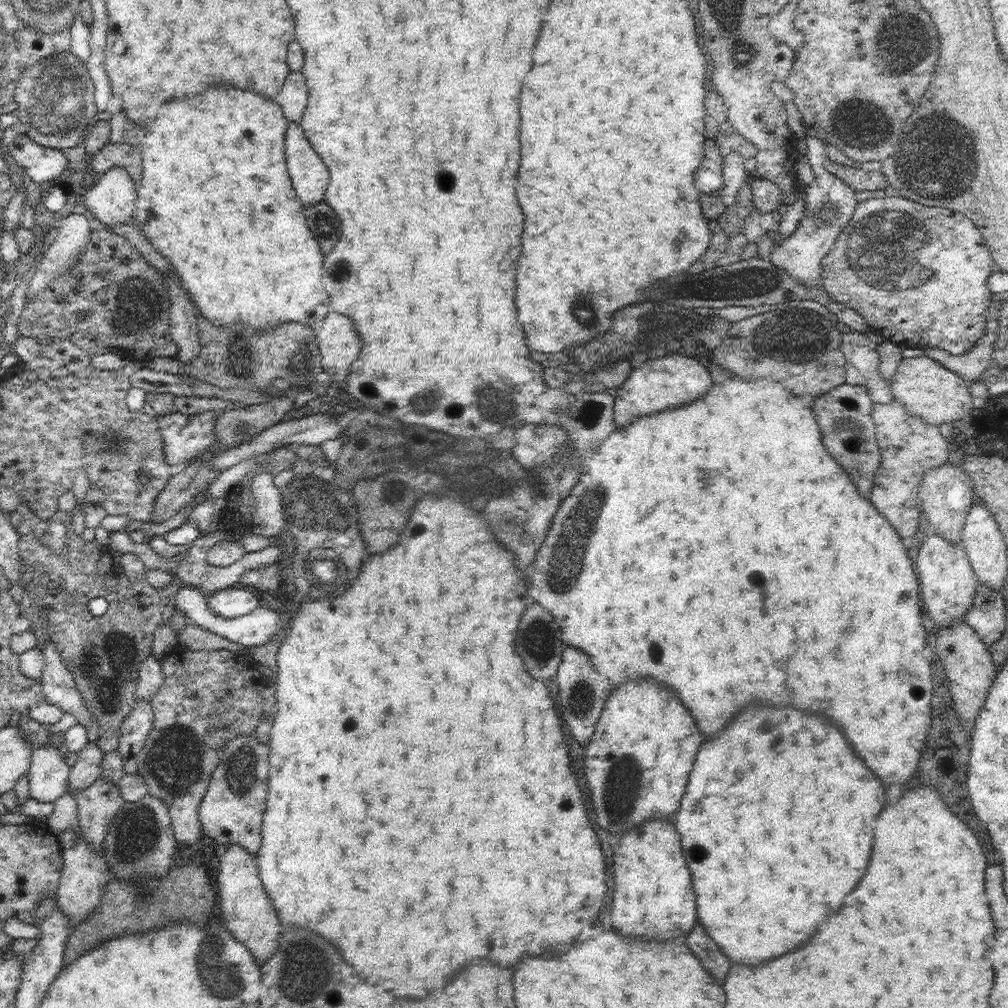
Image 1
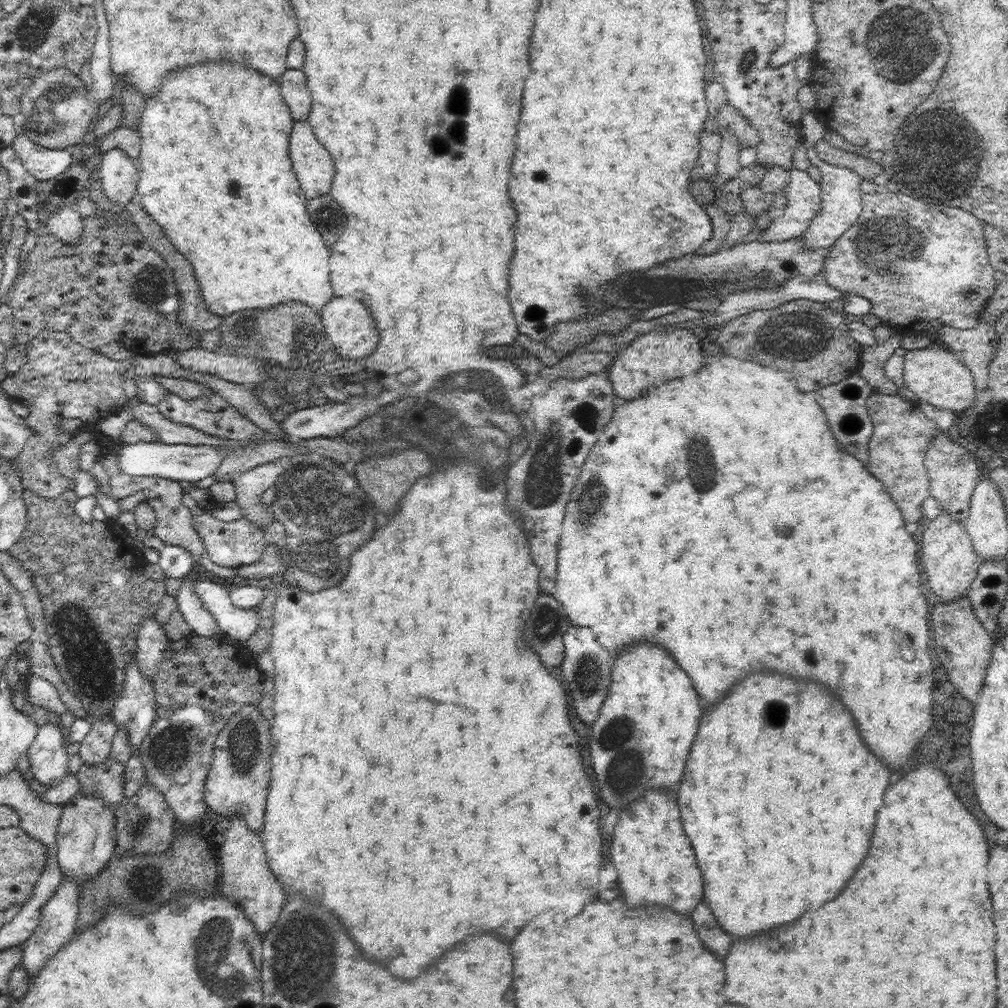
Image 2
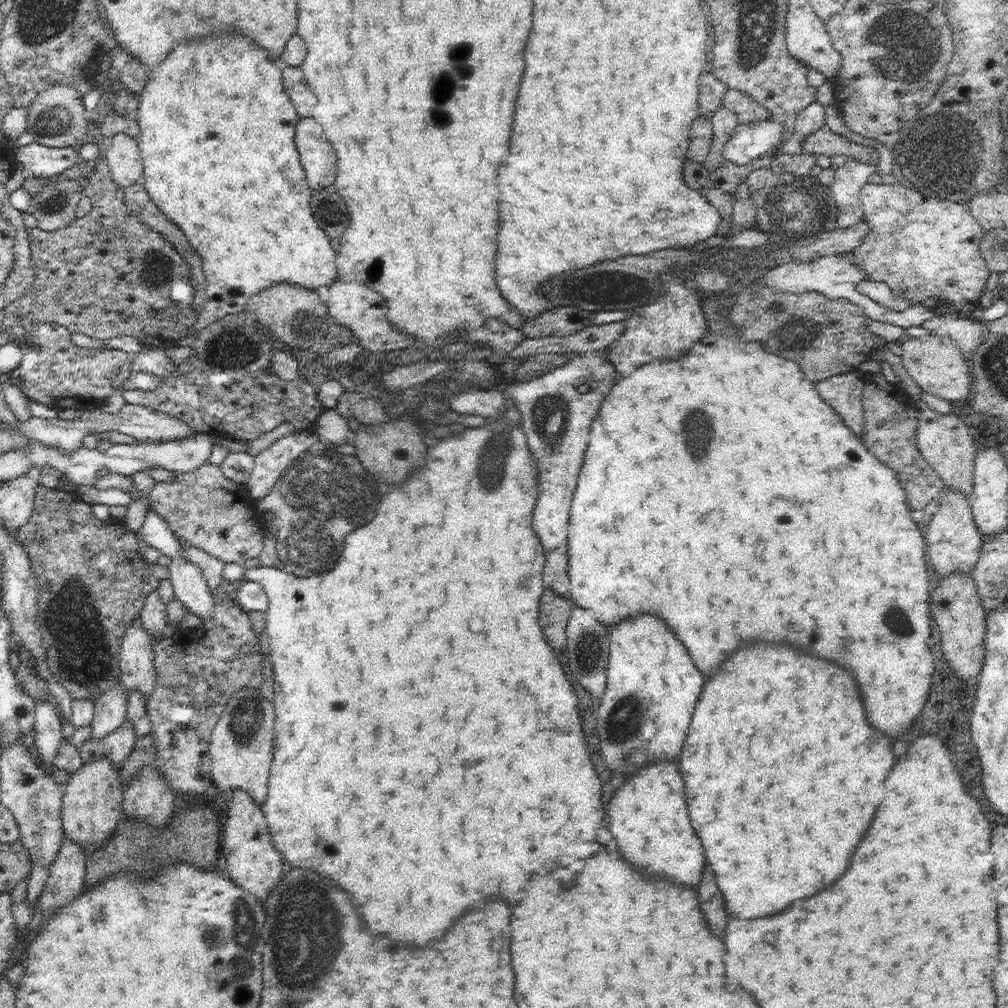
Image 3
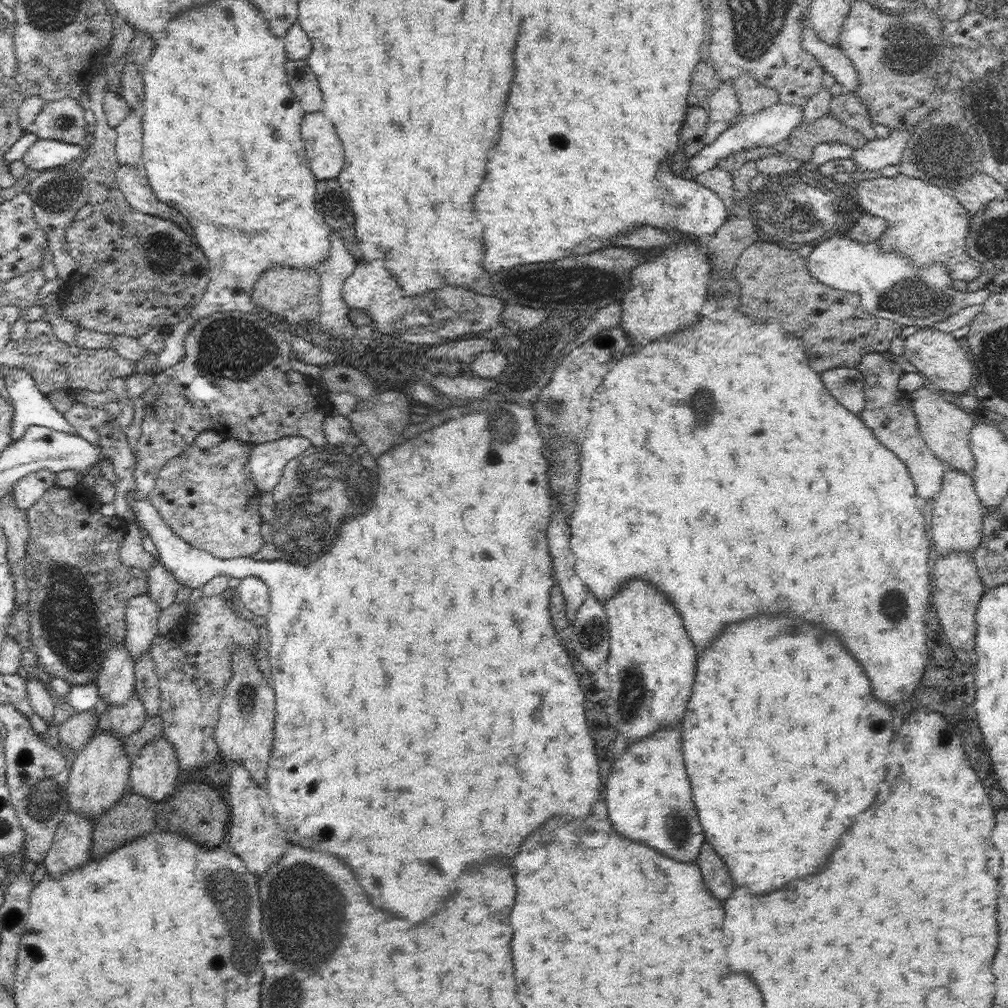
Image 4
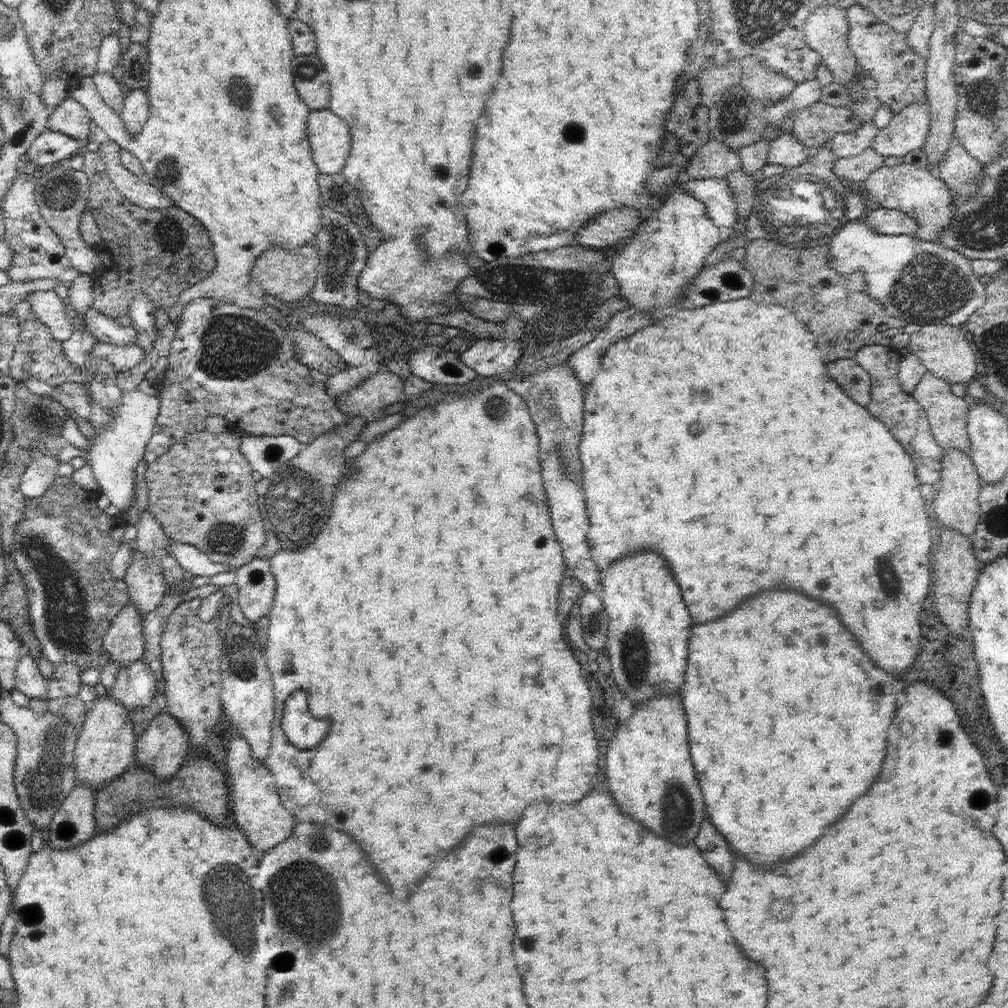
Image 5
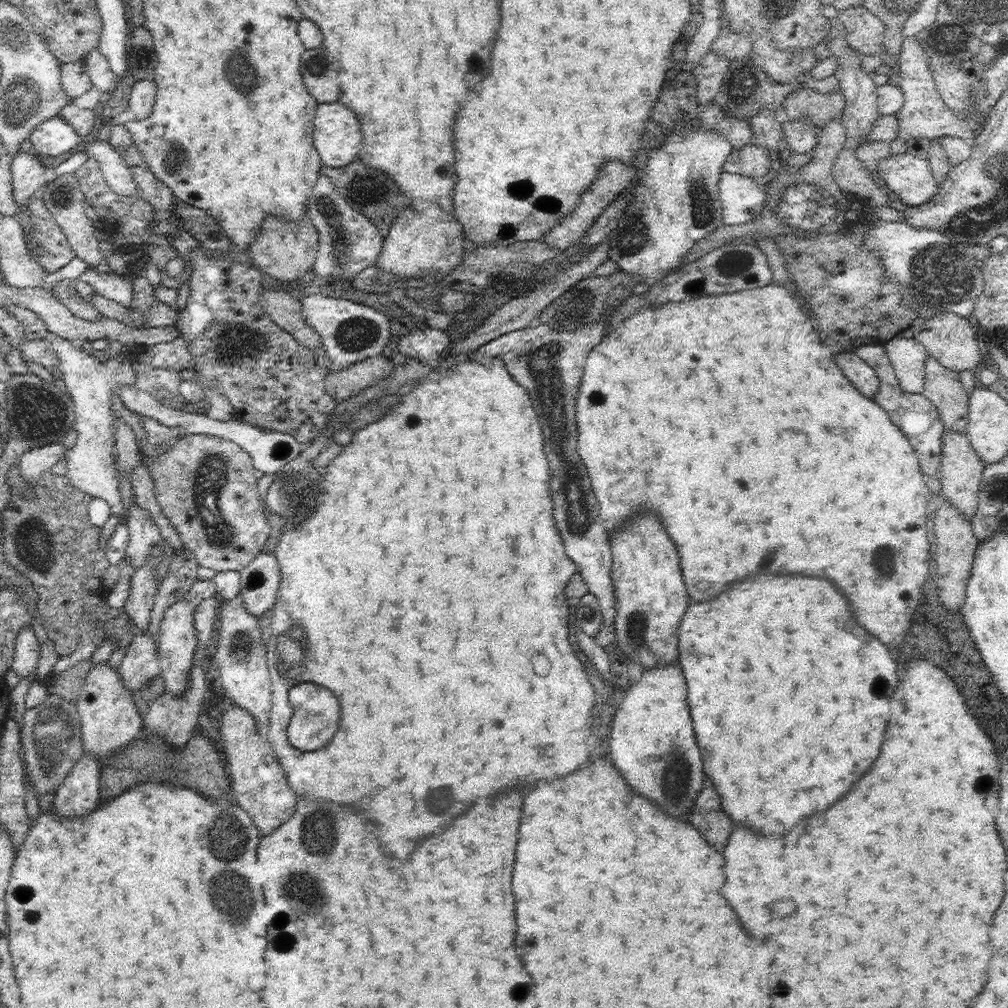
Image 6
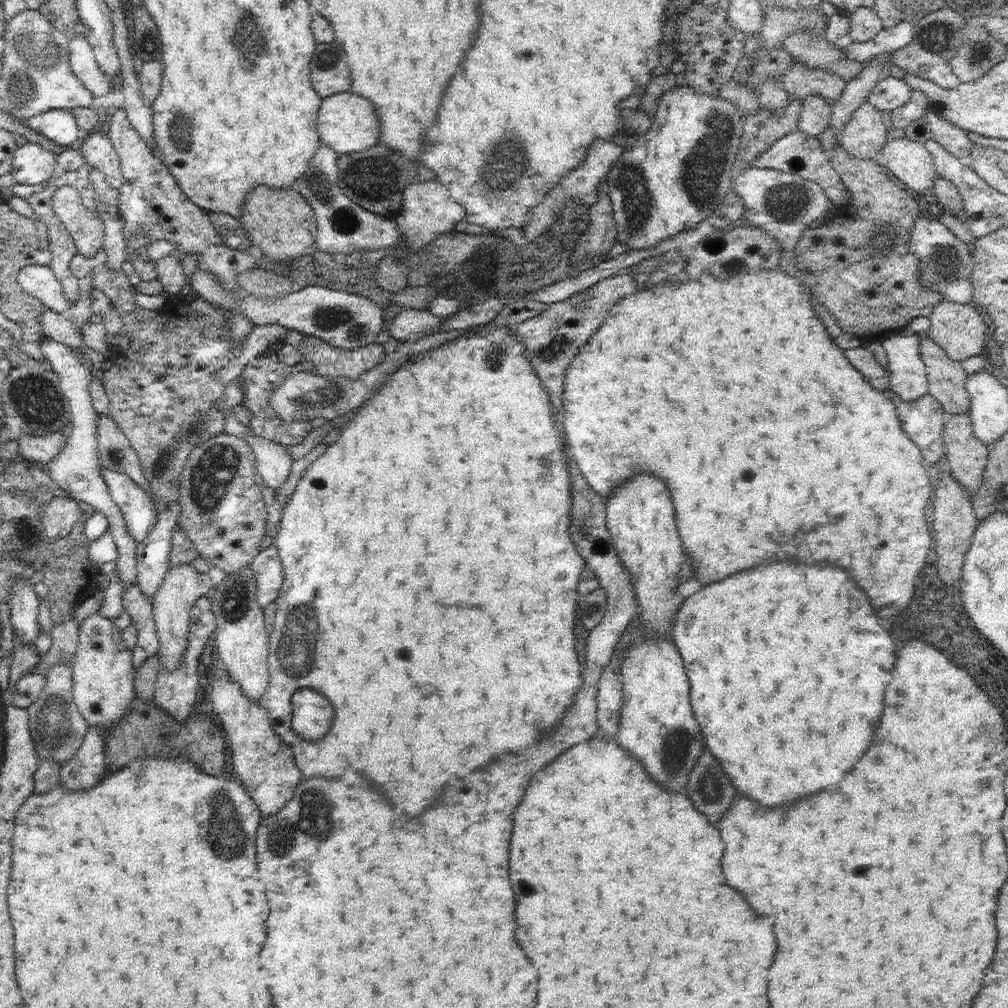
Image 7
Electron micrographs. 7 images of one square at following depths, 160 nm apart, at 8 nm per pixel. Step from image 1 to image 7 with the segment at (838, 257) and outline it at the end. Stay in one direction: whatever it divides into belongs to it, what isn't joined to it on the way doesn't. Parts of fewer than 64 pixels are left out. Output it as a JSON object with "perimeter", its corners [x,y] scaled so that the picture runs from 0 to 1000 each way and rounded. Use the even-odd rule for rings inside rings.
{"perimeter":[[[882,136],[871,155],[872,162],[895,180],[903,190],[918,197],[918,189],[928,186],[931,175],[925,154],[917,143],[901,136]]]}

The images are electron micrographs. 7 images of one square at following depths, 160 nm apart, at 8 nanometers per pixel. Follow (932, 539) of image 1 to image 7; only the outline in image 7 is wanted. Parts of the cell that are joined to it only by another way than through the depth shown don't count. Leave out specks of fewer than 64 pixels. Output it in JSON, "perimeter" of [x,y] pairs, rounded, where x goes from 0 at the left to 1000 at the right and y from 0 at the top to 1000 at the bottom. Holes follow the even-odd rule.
{"perimeter":[[[961,410],[939,413],[936,436],[938,463],[963,494],[971,488],[982,444],[966,431]]]}

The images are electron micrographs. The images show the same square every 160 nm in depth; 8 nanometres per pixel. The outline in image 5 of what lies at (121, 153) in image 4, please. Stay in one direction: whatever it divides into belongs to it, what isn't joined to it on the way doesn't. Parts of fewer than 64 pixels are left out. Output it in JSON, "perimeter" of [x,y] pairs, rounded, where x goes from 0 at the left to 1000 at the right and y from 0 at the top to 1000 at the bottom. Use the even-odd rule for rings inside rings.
{"perimeter":[[[131,88],[122,99],[122,108],[116,115],[117,121],[132,135],[142,128],[148,116],[148,97],[146,91]]]}

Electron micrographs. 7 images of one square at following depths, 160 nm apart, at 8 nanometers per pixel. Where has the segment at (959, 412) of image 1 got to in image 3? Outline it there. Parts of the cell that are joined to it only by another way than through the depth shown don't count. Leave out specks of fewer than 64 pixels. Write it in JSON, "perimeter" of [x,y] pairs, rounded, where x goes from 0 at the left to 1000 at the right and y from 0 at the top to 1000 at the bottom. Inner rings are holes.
{"perimeter":[[[924,330],[915,335],[898,334],[893,342],[896,347],[896,364],[919,392],[940,398],[956,397],[958,393],[964,392],[963,359],[954,351],[947,338]]]}

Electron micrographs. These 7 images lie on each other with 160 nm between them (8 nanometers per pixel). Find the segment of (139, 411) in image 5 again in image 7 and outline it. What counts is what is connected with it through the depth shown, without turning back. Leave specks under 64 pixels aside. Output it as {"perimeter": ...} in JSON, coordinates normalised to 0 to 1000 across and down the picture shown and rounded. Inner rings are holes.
{"perimeter":[[[54,337],[46,338],[41,341],[41,347],[60,373],[60,383],[63,388],[63,393],[68,397],[68,412],[70,414],[70,431],[66,434],[65,442],[54,456],[47,459],[47,469],[56,480],[54,483],[56,488],[69,492],[75,497],[81,496],[105,512],[108,518],[108,527],[111,529],[117,545],[116,570],[122,579],[123,588],[136,577],[136,537],[131,534],[121,507],[112,497],[100,469],[96,439],[97,409],[88,388],[88,378],[92,374],[89,370],[90,365],[79,358],[75,348],[63,340]]]}

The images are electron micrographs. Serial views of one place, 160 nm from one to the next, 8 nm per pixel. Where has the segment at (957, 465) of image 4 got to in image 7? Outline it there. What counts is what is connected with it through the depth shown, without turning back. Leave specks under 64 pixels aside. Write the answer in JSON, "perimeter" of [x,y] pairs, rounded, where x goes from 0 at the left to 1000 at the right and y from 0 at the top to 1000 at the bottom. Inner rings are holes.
{"perimeter":[[[915,328],[911,333],[913,351],[920,367],[921,390],[934,401],[939,413],[960,410],[962,396],[957,386],[960,371],[954,360],[944,357],[921,333],[921,328]]]}

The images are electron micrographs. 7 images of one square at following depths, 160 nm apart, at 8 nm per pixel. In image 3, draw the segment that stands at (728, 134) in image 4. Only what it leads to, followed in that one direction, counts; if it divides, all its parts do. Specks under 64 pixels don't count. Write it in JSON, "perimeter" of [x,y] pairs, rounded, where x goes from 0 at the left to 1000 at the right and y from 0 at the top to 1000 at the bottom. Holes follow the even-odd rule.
{"perimeter":[[[765,116],[742,123],[731,123],[720,142],[719,157],[739,164],[748,157],[767,152],[776,140],[777,125],[775,121],[765,119]]]}

